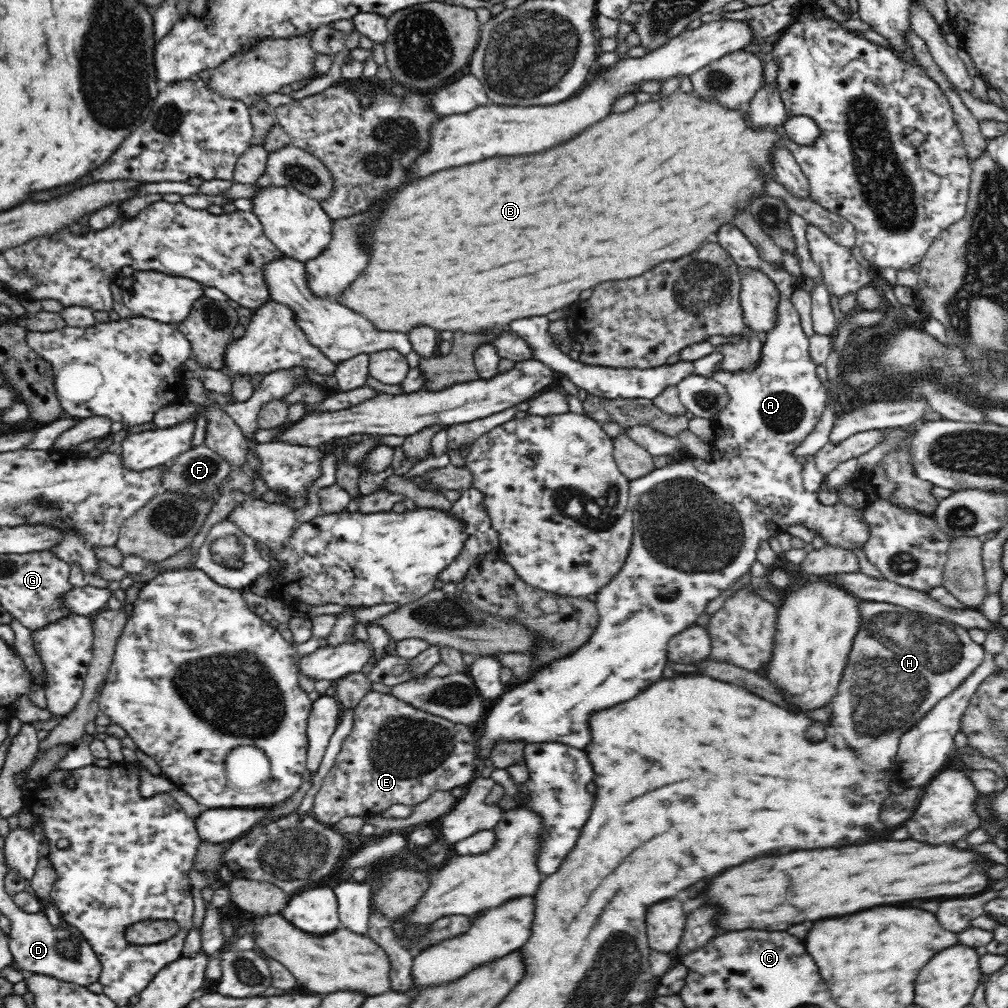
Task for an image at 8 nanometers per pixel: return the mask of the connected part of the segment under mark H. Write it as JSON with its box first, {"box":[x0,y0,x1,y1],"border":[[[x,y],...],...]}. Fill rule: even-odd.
{"box":[830,602,984,768],"border":[[[862,602],[862,626],[854,638],[853,646],[848,656],[848,662],[844,669],[838,694],[830,702],[830,708],[834,712],[834,728],[856,748],[860,750],[862,758],[872,766],[872,768],[892,768],[896,767],[895,756],[898,750],[899,740],[902,734],[908,732],[933,706],[938,704],[950,692],[957,689],[967,676],[970,676],[979,664],[984,660],[984,648],[970,639],[968,630],[942,618],[938,618],[926,613],[913,611],[900,605],[888,602]]]}

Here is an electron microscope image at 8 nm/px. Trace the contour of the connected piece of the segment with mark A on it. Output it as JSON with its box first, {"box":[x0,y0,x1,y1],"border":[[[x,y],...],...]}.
{"box":[480,224,870,757],"border":[[[723,224],[716,232],[715,236],[716,241],[719,245],[727,250],[731,257],[734,259],[734,262],[740,268],[750,268],[750,269],[762,269],[772,282],[776,285],[776,288],[779,292],[778,306],[776,306],[776,316],[774,326],[770,327],[769,331],[765,332],[765,340],[763,342],[763,347],[761,350],[761,355],[759,356],[758,362],[755,364],[755,367],[751,369],[744,370],[735,370],[735,371],[726,371],[722,368],[719,368],[717,361],[718,357],[715,353],[710,353],[698,360],[694,361],[678,361],[677,363],[668,365],[668,366],[658,366],[658,368],[646,368],[640,370],[638,368],[610,368],[607,366],[598,366],[594,364],[586,364],[580,360],[572,359],[568,353],[564,353],[558,343],[554,341],[552,333],[550,333],[550,321],[546,316],[540,316],[540,318],[522,318],[522,320],[516,320],[516,322],[510,322],[511,330],[515,332],[526,344],[531,352],[531,358],[543,362],[546,366],[549,366],[551,369],[554,369],[558,374],[562,374],[568,378],[570,382],[573,382],[578,388],[584,389],[588,394],[599,396],[600,398],[605,399],[616,399],[624,398],[626,400],[632,400],[634,398],[646,398],[653,399],[655,396],[658,396],[662,392],[663,388],[666,388],[668,385],[677,385],[680,380],[684,380],[686,376],[705,376],[706,378],[711,378],[716,382],[719,382],[727,392],[728,402],[718,411],[718,414],[710,420],[712,423],[712,436],[711,439],[707,440],[709,446],[709,456],[708,458],[701,458],[693,455],[693,457],[688,457],[684,461],[670,461],[666,466],[662,468],[657,468],[646,474],[642,478],[636,478],[632,481],[629,481],[629,501],[628,501],[628,513],[633,516],[633,540],[629,553],[627,554],[626,560],[620,569],[620,572],[612,578],[612,581],[606,586],[603,586],[596,593],[595,605],[597,606],[599,612],[599,623],[594,631],[594,634],[590,637],[587,644],[582,646],[582,649],[574,652],[572,656],[568,658],[562,658],[562,660],[556,660],[552,662],[550,666],[546,668],[540,668],[536,674],[532,674],[527,681],[523,683],[518,683],[517,685],[510,684],[507,686],[506,691],[498,702],[494,703],[489,712],[486,714],[485,721],[485,732],[484,736],[481,739],[480,752],[481,756],[488,757],[489,752],[491,751],[492,745],[498,739],[506,739],[508,741],[522,740],[526,741],[526,744],[530,743],[546,743],[546,742],[558,742],[563,745],[572,746],[578,750],[586,751],[586,748],[590,746],[592,742],[592,729],[590,729],[590,718],[592,714],[596,712],[602,712],[602,710],[608,710],[608,708],[614,708],[622,702],[628,702],[632,698],[636,698],[640,692],[644,692],[646,688],[650,688],[652,684],[656,684],[660,678],[662,678],[662,670],[667,662],[667,646],[669,645],[670,639],[674,638],[676,634],[684,632],[690,626],[694,625],[697,618],[702,616],[704,609],[712,600],[716,600],[722,592],[726,592],[730,586],[734,586],[741,578],[746,576],[746,573],[751,572],[752,564],[756,562],[756,556],[758,556],[758,549],[760,548],[762,542],[770,543],[772,538],[777,537],[779,534],[788,533],[788,529],[793,526],[803,526],[806,530],[810,531],[812,534],[818,534],[820,538],[828,545],[828,547],[844,550],[862,550],[866,547],[866,544],[870,541],[870,524],[866,521],[865,510],[859,507],[854,507],[850,504],[837,505],[837,506],[826,506],[822,504],[822,501],[818,499],[818,492],[807,491],[804,487],[804,480],[802,479],[802,470],[804,470],[804,465],[799,463],[796,459],[797,456],[794,455],[794,450],[814,432],[818,420],[824,416],[824,411],[827,407],[828,402],[828,385],[826,382],[823,382],[818,377],[816,373],[817,364],[814,363],[812,359],[812,353],[810,353],[810,343],[813,341],[812,336],[808,336],[802,328],[800,323],[800,314],[798,310],[794,307],[792,303],[792,296],[794,292],[799,288],[799,285],[802,284],[802,276],[796,277],[794,274],[790,273],[784,265],[776,265],[776,263],[770,263],[766,259],[762,259],[758,254],[758,248],[756,248],[750,239],[735,225]]]}

